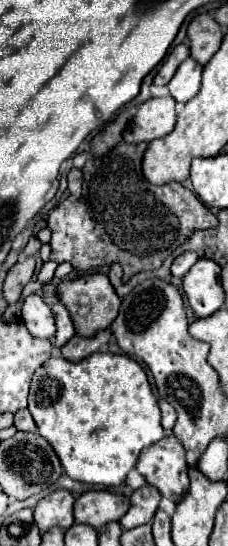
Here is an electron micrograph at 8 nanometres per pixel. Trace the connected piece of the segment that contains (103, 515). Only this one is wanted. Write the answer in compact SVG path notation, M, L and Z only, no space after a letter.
M91 490L75 500L73 514L75 522L101 528L103 524L119 520L127 512L127 508L129 508L127 498L107 490Z

